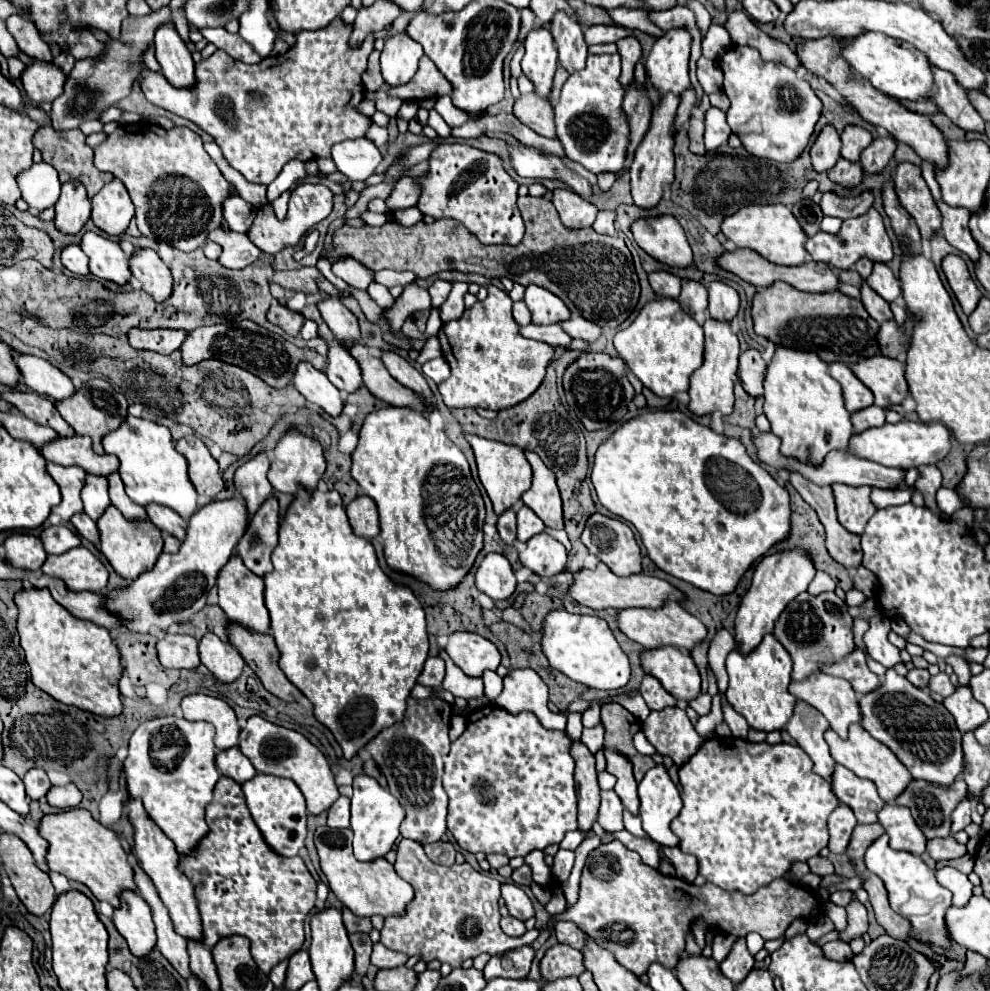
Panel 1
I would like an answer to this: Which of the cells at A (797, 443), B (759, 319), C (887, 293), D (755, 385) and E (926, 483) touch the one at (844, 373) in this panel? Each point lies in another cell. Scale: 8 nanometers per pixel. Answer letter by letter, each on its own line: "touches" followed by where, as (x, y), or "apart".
A: touches (840, 388)
B: touches (841, 361)
C: apart
D: apart
E: apart

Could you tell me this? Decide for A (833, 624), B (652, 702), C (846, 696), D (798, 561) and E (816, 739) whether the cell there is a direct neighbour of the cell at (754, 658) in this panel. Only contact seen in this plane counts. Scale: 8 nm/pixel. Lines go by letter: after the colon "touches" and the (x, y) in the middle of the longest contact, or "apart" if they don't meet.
A: touches (787, 651)
B: apart
C: touches (790, 691)
D: touches (754, 647)
E: touches (790, 715)

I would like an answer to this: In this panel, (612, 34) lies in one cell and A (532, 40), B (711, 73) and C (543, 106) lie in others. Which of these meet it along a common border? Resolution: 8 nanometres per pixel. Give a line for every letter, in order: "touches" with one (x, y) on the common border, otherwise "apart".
A: apart
B: apart
C: apart

